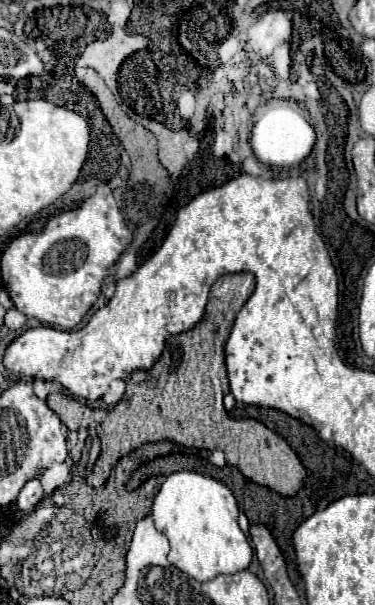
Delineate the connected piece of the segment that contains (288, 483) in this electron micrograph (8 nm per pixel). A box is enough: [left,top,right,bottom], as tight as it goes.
[46,273,306,497]

